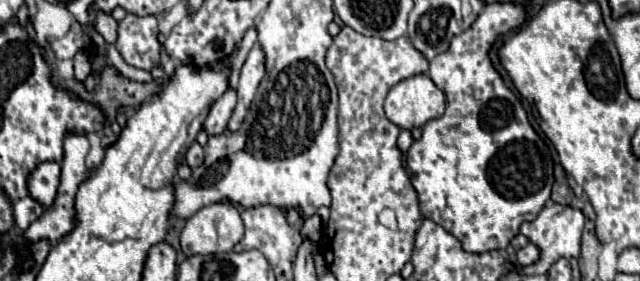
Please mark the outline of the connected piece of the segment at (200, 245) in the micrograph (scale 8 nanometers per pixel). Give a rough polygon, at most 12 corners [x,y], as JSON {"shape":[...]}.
{"shape":[[231,203],[187,219],[187,257],[231,251],[243,221]]}

